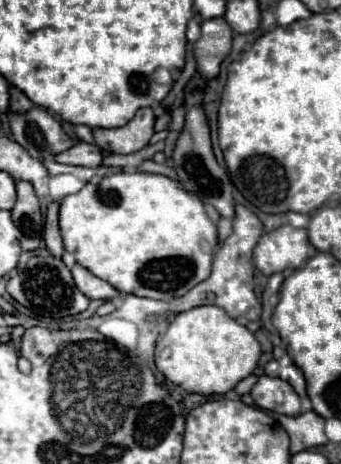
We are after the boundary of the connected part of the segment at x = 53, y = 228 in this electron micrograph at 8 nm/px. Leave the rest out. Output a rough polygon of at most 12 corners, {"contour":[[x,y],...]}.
{"contour":[[51,203],[45,217],[45,243],[53,257],[61,259],[59,203]]}

